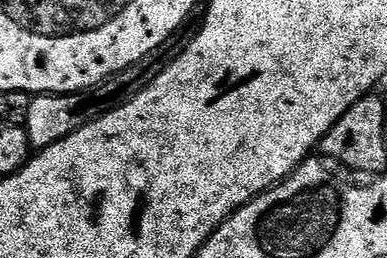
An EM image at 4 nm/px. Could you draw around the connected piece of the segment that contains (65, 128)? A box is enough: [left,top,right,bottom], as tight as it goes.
[25,45,179,152]

